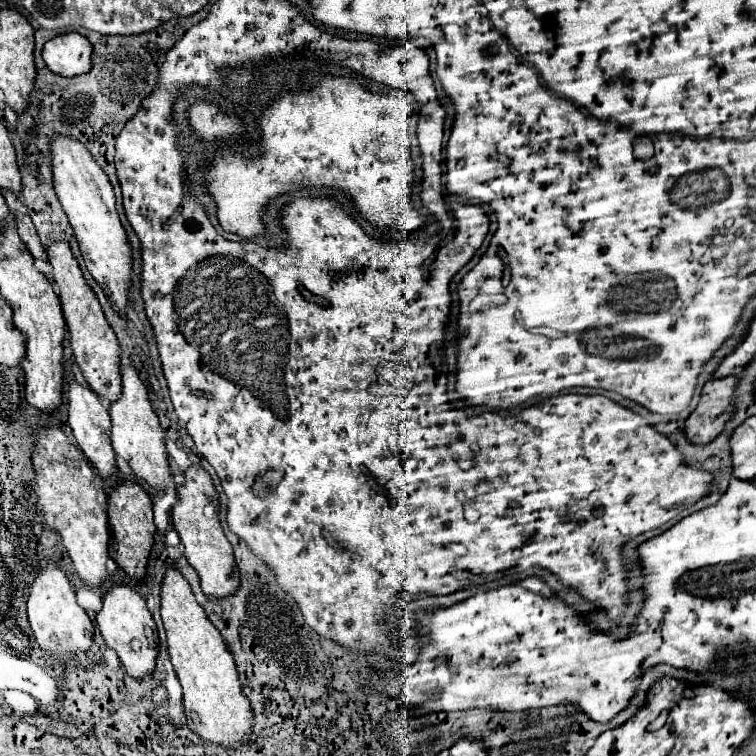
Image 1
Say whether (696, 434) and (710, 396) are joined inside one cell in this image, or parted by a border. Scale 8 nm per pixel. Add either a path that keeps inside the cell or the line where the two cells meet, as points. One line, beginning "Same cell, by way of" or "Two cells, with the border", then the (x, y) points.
Same cell, by way of (705, 416)

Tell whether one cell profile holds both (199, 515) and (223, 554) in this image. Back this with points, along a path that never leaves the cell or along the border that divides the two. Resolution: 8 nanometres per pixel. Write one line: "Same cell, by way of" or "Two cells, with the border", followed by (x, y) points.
Same cell, by way of (217, 535)

